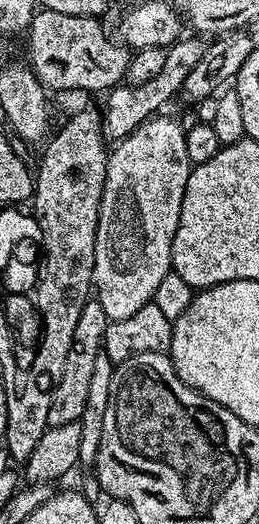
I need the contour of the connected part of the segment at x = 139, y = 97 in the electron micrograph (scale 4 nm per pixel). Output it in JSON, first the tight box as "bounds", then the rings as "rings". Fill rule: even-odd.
{"bounds":[101,36,204,140],"rings":[[[183,36],[166,50],[164,65],[160,68],[160,73],[152,76],[152,80],[147,80],[145,84],[127,86],[119,84],[105,95],[106,106],[101,107],[102,112],[102,132],[110,140],[121,140],[134,133],[137,126],[143,126],[149,118],[155,117],[159,113],[161,106],[166,106],[178,96],[182,91],[184,80],[196,68],[204,49],[204,42],[201,37]]]}

